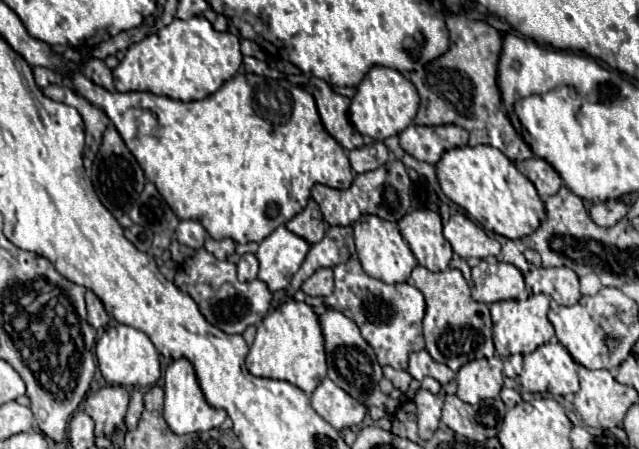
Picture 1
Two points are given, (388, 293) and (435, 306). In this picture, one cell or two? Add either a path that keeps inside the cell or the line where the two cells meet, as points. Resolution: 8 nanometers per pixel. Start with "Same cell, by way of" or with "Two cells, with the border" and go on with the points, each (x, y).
Two cells, with the border (410, 281), (422, 292), (425, 298), (426, 311), (422, 324), (425, 349)

